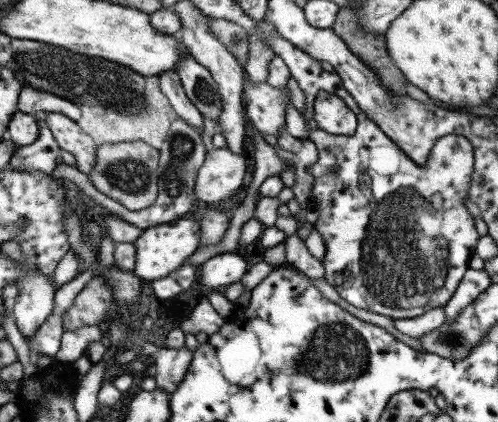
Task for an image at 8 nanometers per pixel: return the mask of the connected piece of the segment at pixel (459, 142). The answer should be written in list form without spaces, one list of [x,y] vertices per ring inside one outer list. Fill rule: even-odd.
[[[278,33],[270,34],[270,36],[264,41],[266,41],[266,43],[270,45],[270,48],[274,49],[274,53],[276,53],[276,55],[288,65],[291,76],[298,82],[299,88],[301,88],[305,94],[306,107],[302,112],[302,117],[306,119],[311,134],[308,139],[300,140],[310,140],[315,143],[318,148],[318,162],[308,168],[308,171],[310,171],[308,174],[311,174],[315,179],[315,184],[311,191],[312,199],[310,208],[316,208],[320,211],[320,216],[318,216],[318,220],[313,226],[322,235],[326,247],[325,256],[322,262],[325,269],[323,278],[327,281],[327,284],[334,286],[334,289],[336,289],[336,292],[338,292],[340,297],[350,302],[352,306],[356,306],[356,308],[364,308],[364,310],[370,310],[370,312],[384,314],[384,316],[389,316],[391,319],[402,320],[405,318],[416,318],[417,316],[424,314],[424,312],[428,312],[428,310],[445,307],[446,303],[452,298],[454,292],[456,292],[462,278],[464,278],[466,272],[469,270],[470,258],[473,256],[474,247],[480,237],[476,231],[476,220],[474,220],[474,217],[468,212],[463,203],[468,200],[468,191],[470,191],[469,183],[475,165],[471,143],[466,138],[456,134],[450,134],[449,136],[440,138],[434,144],[434,147],[428,156],[429,160],[426,162],[426,165],[419,166],[418,164],[415,164],[384,132],[382,132],[380,127],[375,122],[372,122],[371,118],[366,116],[366,112],[356,104],[354,98],[352,98],[348,90],[344,88],[344,84],[342,84],[341,77],[338,76],[338,74],[322,69],[321,61],[312,58],[309,54],[300,50],[291,42],[282,38]],[[320,90],[326,90],[326,92],[331,92],[334,96],[342,98],[348,108],[356,113],[357,127],[355,134],[352,134],[351,136],[346,136],[344,134],[329,134],[322,130],[322,128],[318,127],[318,123],[314,120],[313,104],[315,97],[318,96]]]

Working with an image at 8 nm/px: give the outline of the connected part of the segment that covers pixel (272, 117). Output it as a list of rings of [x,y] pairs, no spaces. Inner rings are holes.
[[[250,78],[244,79],[244,109],[250,122],[262,135],[280,136],[280,130],[286,129],[286,106],[290,100],[290,90],[278,89],[267,82],[254,84]]]

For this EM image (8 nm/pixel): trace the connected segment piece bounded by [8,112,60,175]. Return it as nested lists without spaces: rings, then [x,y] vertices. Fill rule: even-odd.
[[[45,113],[36,114],[39,126],[39,136],[32,145],[18,148],[10,160],[10,166],[15,172],[34,171],[46,175],[55,174],[58,165],[59,145],[52,131],[46,125]]]

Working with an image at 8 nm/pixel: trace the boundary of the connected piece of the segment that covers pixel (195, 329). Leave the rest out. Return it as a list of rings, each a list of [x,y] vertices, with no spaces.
[[[201,295],[198,304],[190,312],[190,316],[182,320],[179,328],[185,334],[196,335],[198,332],[206,332],[206,334],[212,335],[220,330],[224,321],[225,319],[210,305],[210,301],[204,295]]]

